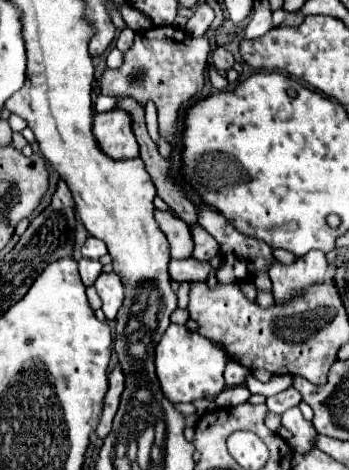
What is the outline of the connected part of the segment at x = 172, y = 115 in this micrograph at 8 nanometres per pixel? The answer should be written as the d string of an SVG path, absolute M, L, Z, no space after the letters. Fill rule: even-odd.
M165 25L155 27L149 31L135 33L135 41L129 51L123 53L123 65L119 69L105 69L101 77L101 93L109 97L133 97L137 103L147 105L147 101L153 101L159 113L159 133L161 137L171 145L177 147L177 133L181 125L181 111L185 103L193 103L199 95L199 91L205 85L205 69L211 47L207 35L193 37L185 34L184 30ZM133 61L141 61L141 65L147 71L147 77L143 85L131 85L131 73L133 73Z

